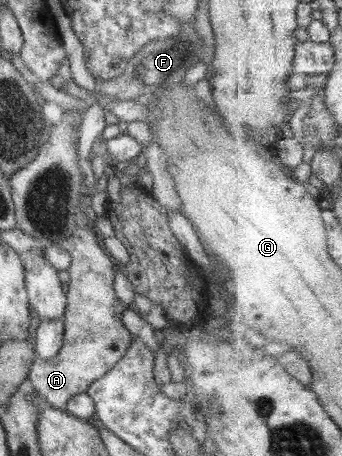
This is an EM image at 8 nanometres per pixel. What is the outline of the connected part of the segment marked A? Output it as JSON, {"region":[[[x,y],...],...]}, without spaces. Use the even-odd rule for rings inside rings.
{"region":[[[87,194],[82,196],[82,206],[77,214],[78,226],[71,236],[58,243],[63,250],[66,250],[71,257],[67,286],[65,310],[62,316],[64,323],[61,348],[55,356],[51,356],[49,360],[36,359],[30,367],[26,382],[32,386],[37,392],[37,396],[41,396],[45,403],[49,403],[55,410],[65,410],[67,400],[73,394],[86,393],[87,388],[104,376],[116,364],[125,350],[129,348],[128,344],[131,340],[131,333],[124,327],[121,322],[121,313],[127,308],[115,296],[112,284],[114,281],[115,271],[113,266],[117,264],[113,258],[103,249],[103,245],[99,245],[97,241],[97,230],[93,227],[93,215],[87,205]]]}

